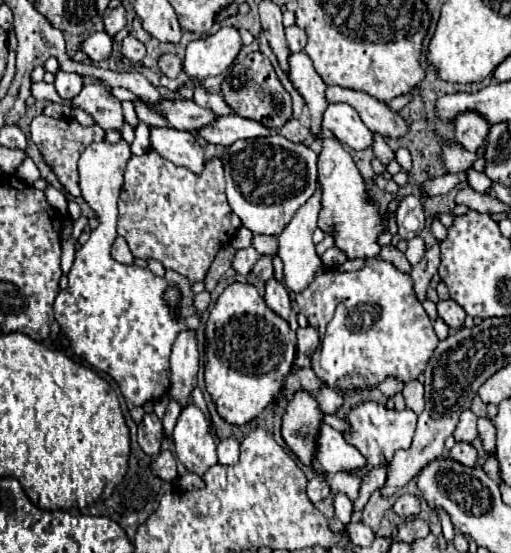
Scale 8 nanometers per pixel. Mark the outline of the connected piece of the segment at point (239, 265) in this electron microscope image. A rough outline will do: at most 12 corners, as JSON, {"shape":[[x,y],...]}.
{"shape":[[250,246],[236,252],[232,266],[246,276],[262,254]]}

